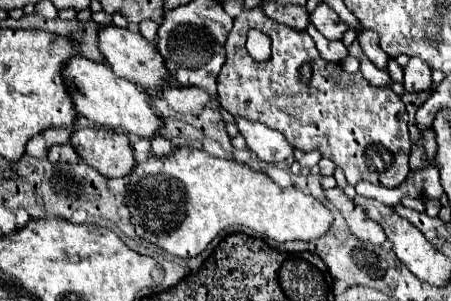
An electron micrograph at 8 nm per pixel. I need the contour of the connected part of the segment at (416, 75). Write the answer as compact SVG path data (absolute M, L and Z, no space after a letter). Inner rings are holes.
M410 58L404 66L404 90L406 92L422 92L432 88L432 70L420 58Z

